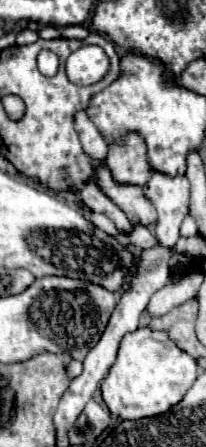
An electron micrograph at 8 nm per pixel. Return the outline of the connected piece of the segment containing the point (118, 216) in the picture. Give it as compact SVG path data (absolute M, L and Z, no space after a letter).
M88 182L88 184L82 188L80 198L82 198L82 204L88 206L92 212L102 212L102 214L106 214L106 216L116 224L116 228L118 228L120 232L130 234L130 232L134 230L134 226L130 224L130 220L126 218L126 214L124 214L110 198L106 198L94 182Z

